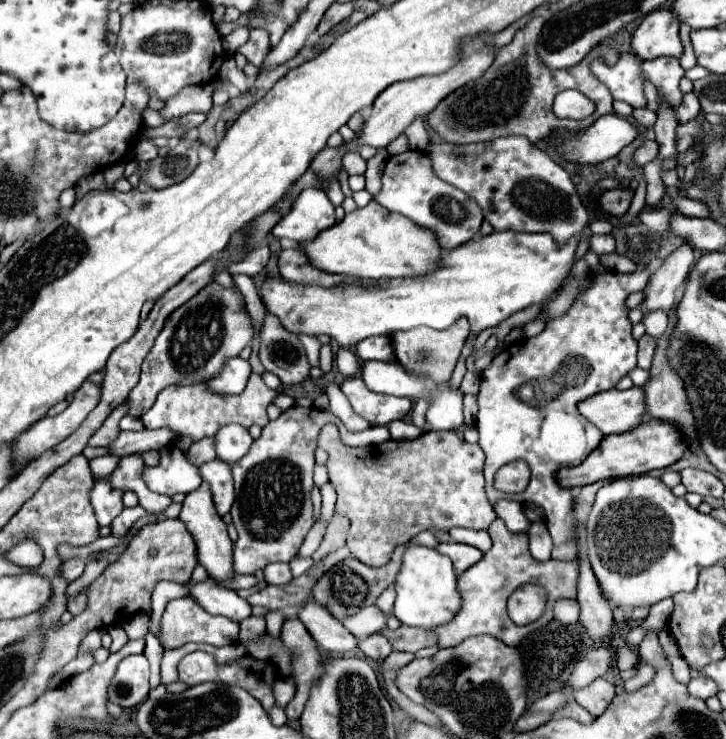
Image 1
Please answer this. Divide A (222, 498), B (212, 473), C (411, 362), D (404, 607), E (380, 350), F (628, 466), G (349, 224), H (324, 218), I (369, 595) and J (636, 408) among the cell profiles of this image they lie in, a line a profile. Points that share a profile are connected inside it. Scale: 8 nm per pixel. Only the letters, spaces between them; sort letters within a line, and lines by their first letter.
A B
C
D
E
F
G
H
I
J

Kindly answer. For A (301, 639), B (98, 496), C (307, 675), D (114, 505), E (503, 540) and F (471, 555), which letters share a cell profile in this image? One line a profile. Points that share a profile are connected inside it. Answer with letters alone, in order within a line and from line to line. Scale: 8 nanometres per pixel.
A C
B D
E
F

